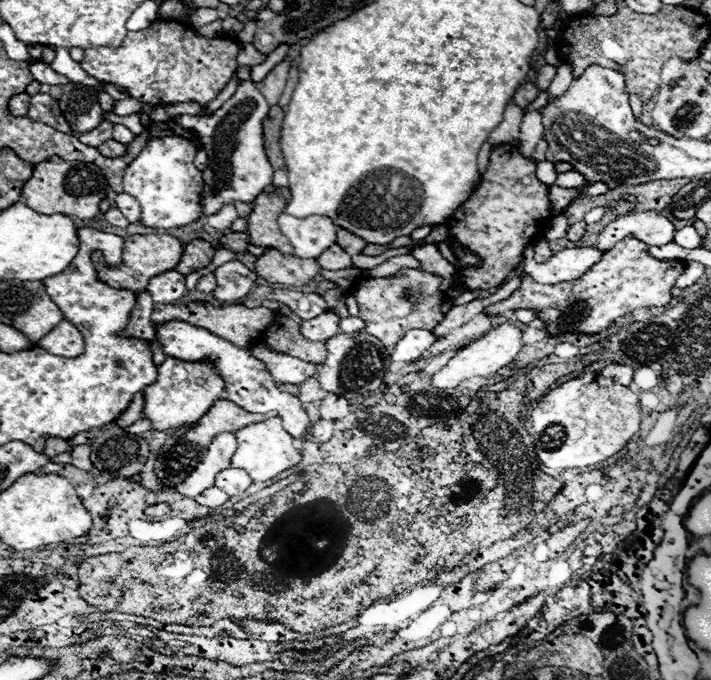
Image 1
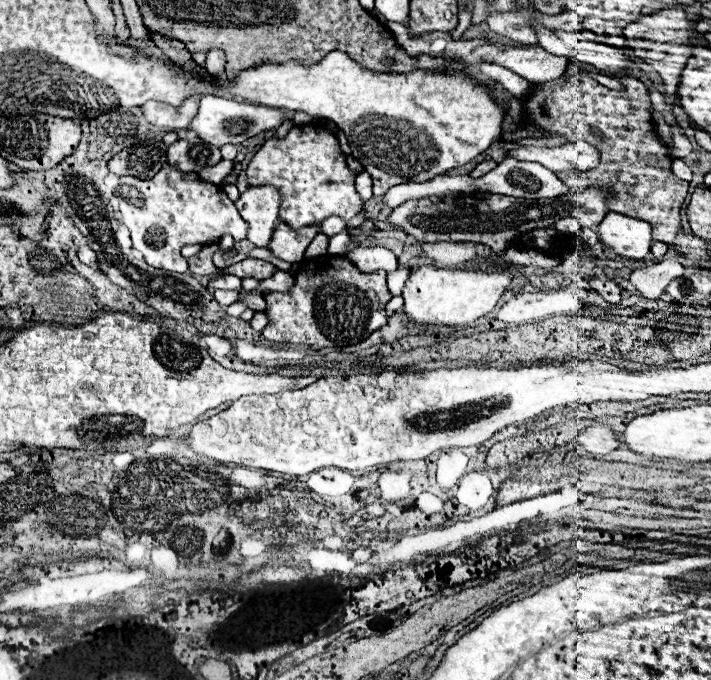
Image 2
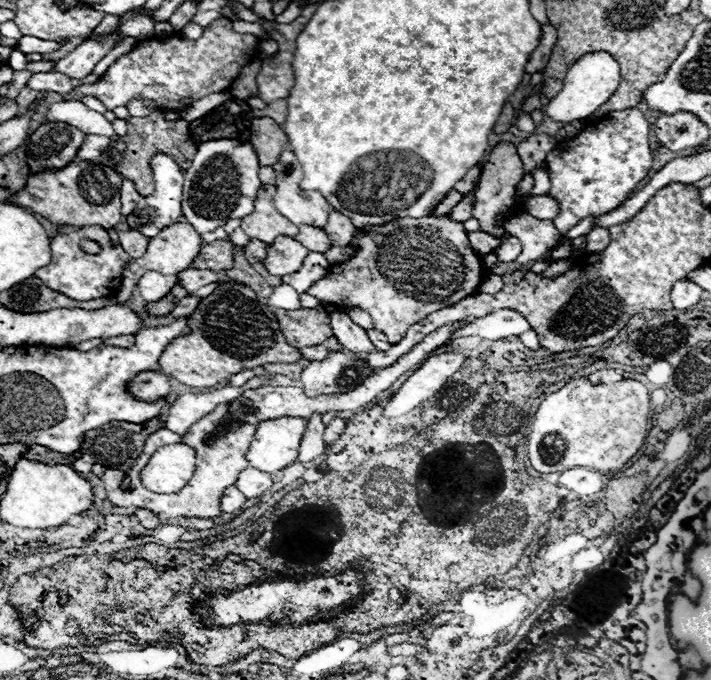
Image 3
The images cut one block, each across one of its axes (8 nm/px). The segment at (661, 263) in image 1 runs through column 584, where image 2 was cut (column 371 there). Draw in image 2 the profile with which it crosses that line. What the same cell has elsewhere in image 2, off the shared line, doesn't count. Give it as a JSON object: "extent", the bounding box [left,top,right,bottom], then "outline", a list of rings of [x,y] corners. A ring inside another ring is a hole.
{"extent":[262,256,392,350],"outline":[[[318,256],[318,258],[306,258],[302,260],[302,266],[294,274],[294,286],[288,292],[268,292],[264,294],[268,316],[268,326],[262,330],[262,336],[270,342],[280,344],[306,344],[314,350],[326,348],[326,346],[352,346],[362,340],[366,340],[374,330],[382,328],[388,322],[388,316],[384,312],[388,300],[392,298],[388,286],[386,286],[386,272],[378,270],[372,274],[360,272],[348,258],[344,256]]]}

